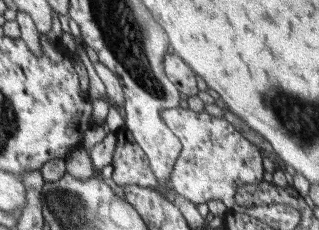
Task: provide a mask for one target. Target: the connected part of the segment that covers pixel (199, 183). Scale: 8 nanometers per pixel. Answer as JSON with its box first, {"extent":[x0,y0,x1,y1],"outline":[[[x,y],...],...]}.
{"extent":[162,106,266,213],"outline":[[[178,106],[163,111],[162,118],[183,146],[171,172],[173,190],[196,206],[220,200],[230,211],[246,213],[248,208],[236,204],[238,188],[244,184],[259,185],[266,180],[258,146],[250,144],[226,119],[214,117],[205,110],[195,112]]]}

